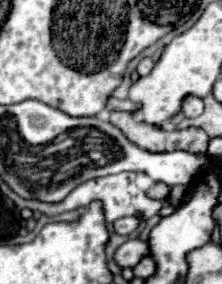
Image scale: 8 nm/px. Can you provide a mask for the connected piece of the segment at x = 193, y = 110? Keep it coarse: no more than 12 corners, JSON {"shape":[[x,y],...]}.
{"shape":[[186,96],[182,112],[188,118],[200,116],[204,104],[198,96]]}

